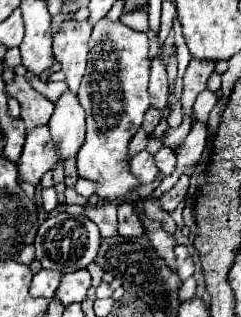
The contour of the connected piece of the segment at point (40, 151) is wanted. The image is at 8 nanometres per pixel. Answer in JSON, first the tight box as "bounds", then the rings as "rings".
{"bounds":[18,126,60,186],"rings":[[[38,126],[38,130],[32,130],[26,134],[26,144],[18,162],[20,176],[26,182],[36,186],[40,178],[48,170],[52,170],[58,162],[60,162],[60,156],[52,142],[48,126]]]}

